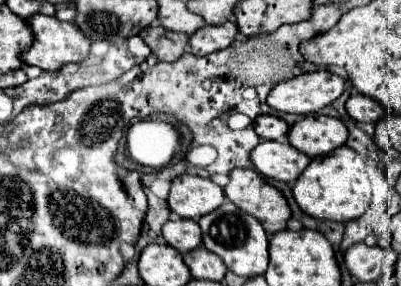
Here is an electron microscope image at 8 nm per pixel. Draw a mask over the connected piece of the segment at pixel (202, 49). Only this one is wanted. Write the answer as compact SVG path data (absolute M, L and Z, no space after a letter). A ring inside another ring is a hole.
M226 21L224 25L218 25L218 27L204 25L202 29L198 29L196 33L190 35L192 53L198 55L198 57L202 57L202 55L210 55L214 51L226 49L234 41L236 33L238 33L238 29L230 21Z

